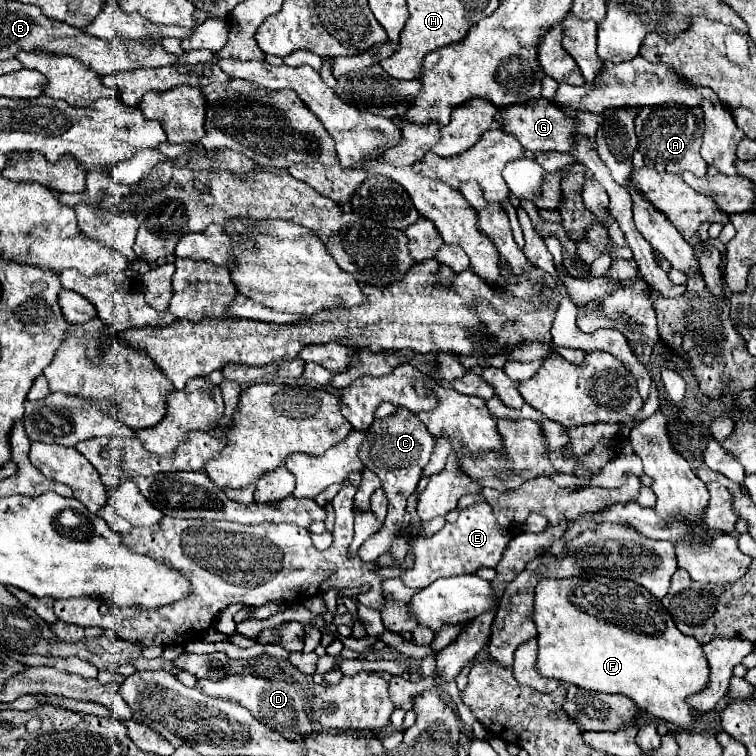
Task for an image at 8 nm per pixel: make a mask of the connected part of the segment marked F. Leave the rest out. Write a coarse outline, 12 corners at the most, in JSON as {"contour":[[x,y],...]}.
{"contour":[[545,578],[541,676],[693,728],[701,644],[629,580]]}

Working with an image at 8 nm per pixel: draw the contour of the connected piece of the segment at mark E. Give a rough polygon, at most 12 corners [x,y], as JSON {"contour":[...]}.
{"contour":[[485,502],[433,538],[397,536],[401,574],[419,590],[443,576],[495,568],[513,532]]}

